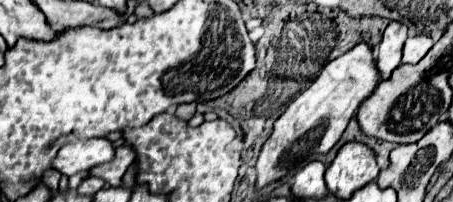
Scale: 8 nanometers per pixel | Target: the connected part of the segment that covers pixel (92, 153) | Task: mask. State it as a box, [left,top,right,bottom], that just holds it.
[54,138,116,176]

